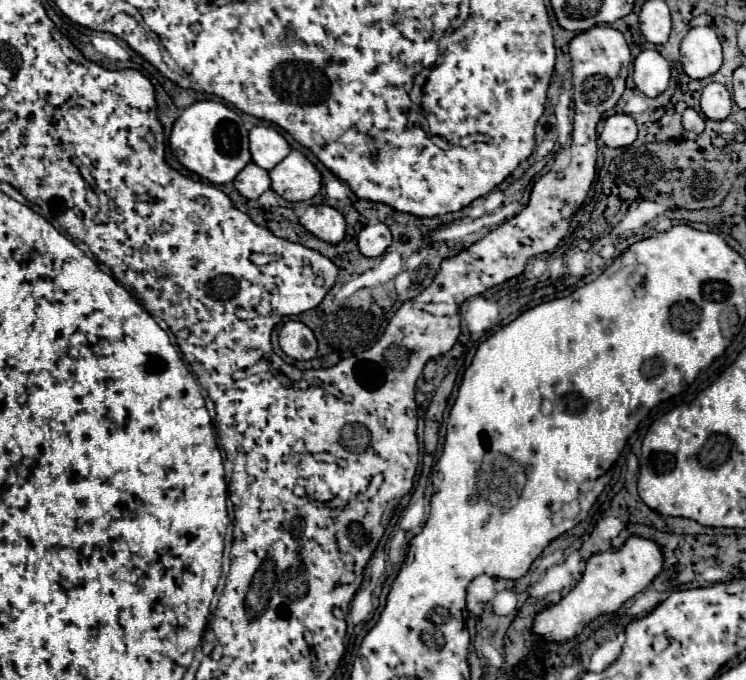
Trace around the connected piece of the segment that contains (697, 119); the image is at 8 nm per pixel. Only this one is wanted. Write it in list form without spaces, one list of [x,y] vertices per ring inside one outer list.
[[[689,108],[689,110],[683,112],[683,128],[691,130],[695,134],[701,134],[703,128],[705,128],[705,122],[703,122],[703,118],[701,118],[699,112],[695,112],[695,110]]]

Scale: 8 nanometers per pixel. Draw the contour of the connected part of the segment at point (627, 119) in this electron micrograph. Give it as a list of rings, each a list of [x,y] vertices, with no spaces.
[[[613,114],[605,120],[605,126],[603,126],[603,132],[599,134],[599,138],[609,148],[629,146],[637,138],[635,120],[627,114]]]

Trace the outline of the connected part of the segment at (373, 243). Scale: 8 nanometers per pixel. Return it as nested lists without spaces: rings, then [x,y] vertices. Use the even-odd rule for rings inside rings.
[[[377,222],[377,224],[369,224],[361,230],[359,238],[357,238],[357,244],[359,244],[359,250],[363,256],[381,256],[389,244],[391,244],[393,236],[391,236],[391,230],[389,226],[385,226],[383,222]]]

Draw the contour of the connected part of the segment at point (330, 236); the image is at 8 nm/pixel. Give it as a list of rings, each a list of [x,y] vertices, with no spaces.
[[[325,204],[309,206],[299,220],[311,234],[315,234],[325,242],[337,244],[345,238],[345,228],[347,228],[345,216],[331,206],[325,206]]]

